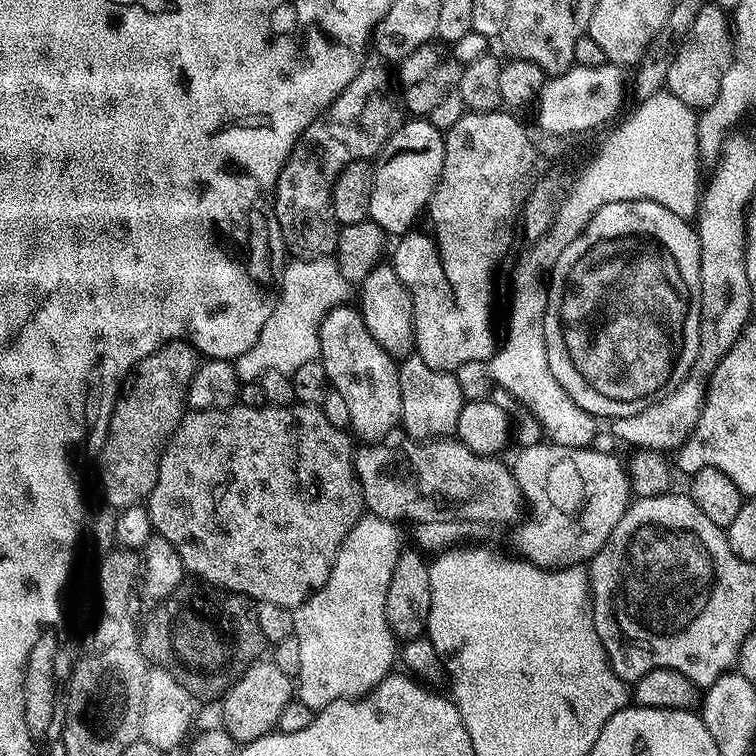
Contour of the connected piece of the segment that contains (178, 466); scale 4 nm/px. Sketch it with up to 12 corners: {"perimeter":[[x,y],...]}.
{"perimeter":[[323,407],[185,411],[146,501],[185,573],[295,610],[366,512]]}

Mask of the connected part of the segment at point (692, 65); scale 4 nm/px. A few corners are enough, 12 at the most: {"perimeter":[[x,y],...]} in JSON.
{"perimeter":[[705,3],[670,62],[667,91],[710,107],[730,70],[729,13]]}

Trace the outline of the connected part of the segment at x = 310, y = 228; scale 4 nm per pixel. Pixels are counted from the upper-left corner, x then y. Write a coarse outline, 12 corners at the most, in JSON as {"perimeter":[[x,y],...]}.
{"perimeter":[[365,66],[302,130],[274,197],[289,257],[335,253],[332,191],[405,120]]}

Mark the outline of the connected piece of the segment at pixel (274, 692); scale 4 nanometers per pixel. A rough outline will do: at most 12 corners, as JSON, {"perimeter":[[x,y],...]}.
{"perimeter":[[260,658],[233,682],[223,731],[237,745],[276,728],[293,677]]}

